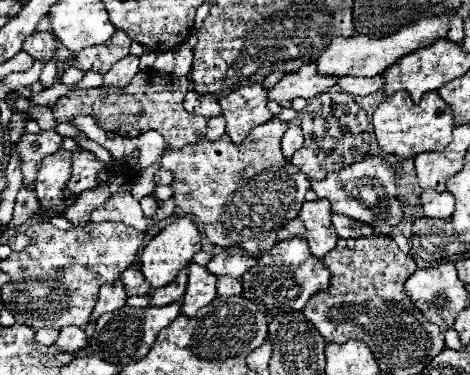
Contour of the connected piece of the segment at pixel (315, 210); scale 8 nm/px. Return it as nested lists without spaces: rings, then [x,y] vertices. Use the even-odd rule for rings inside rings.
[[[324,199],[304,201],[298,217],[306,225],[306,241],[314,257],[322,259],[326,253],[330,253],[336,247],[338,235],[334,233],[330,223],[330,201]]]

